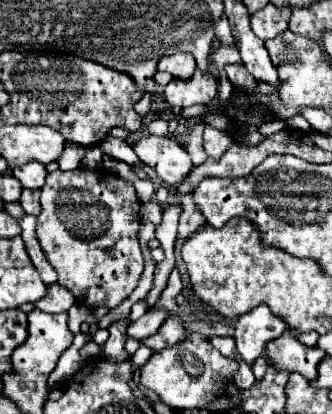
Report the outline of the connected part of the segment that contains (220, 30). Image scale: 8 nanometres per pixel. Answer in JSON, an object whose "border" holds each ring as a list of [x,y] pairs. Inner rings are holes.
{"border":[[[222,16],[222,20],[220,20],[220,22],[216,22],[216,38],[218,38],[220,46],[236,46],[234,36],[232,36],[232,30],[230,30],[230,26],[228,26],[226,16]]]}

